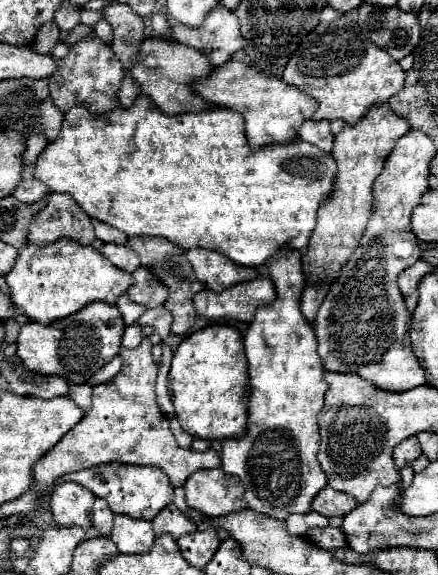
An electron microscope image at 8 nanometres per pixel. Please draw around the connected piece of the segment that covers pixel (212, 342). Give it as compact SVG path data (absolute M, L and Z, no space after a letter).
M209 325L181 341L173 353L169 391L181 427L199 439L233 439L247 429L249 379L241 333L231 325Z

